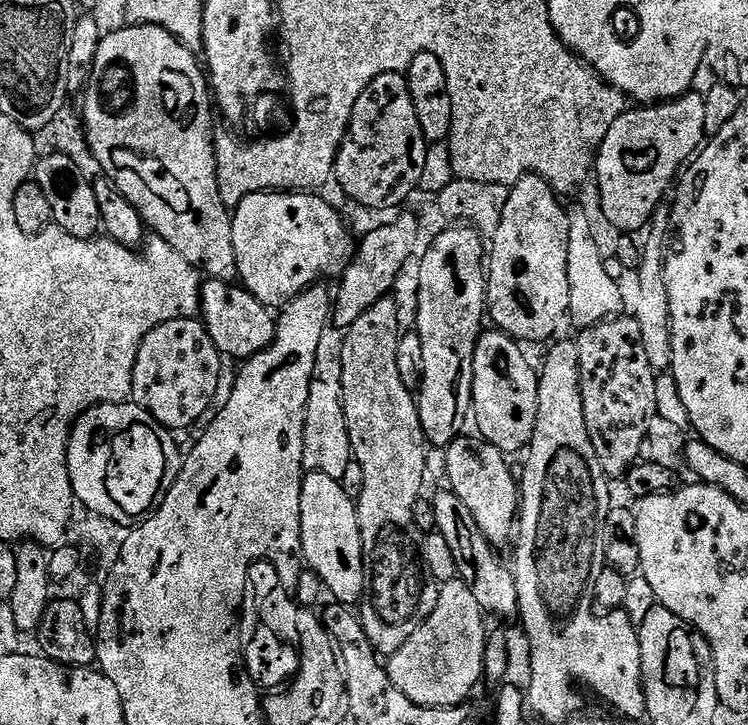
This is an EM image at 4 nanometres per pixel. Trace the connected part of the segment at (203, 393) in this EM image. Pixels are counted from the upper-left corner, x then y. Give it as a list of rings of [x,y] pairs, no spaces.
[[[199,319],[171,320],[160,324],[154,330],[150,330],[150,334],[146,334],[136,355],[132,371],[131,403],[150,413],[164,428],[188,428],[191,424],[198,423],[204,415],[209,415],[208,407],[215,402],[216,395],[220,392],[220,371],[224,368],[223,363],[225,364],[222,355],[215,348]]]

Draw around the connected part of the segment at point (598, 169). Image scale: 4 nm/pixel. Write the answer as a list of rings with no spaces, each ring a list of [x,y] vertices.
[[[699,91],[685,92],[677,100],[669,100],[663,104],[636,106],[624,112],[614,126],[610,126],[610,134],[602,142],[596,154],[594,180],[600,187],[600,208],[604,216],[620,234],[636,234],[647,229],[652,215],[660,205],[665,203],[664,195],[673,187],[674,181],[681,175],[682,169],[700,151],[706,140],[706,102]]]

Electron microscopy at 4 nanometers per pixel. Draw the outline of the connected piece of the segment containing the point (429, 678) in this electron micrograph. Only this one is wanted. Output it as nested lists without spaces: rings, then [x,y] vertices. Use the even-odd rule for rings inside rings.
[[[457,578],[440,585],[438,606],[434,614],[408,641],[387,657],[388,676],[418,706],[427,708],[458,708],[484,676],[484,649],[490,636],[484,633],[486,613],[470,592],[470,587]]]

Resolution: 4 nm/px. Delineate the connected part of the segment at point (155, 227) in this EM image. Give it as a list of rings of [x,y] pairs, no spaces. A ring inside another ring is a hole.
[[[128,24],[127,27],[118,29],[114,33],[105,35],[101,39],[100,45],[98,46],[97,56],[94,58],[93,70],[90,74],[89,82],[87,88],[84,89],[82,93],[82,99],[84,99],[84,112],[82,111],[82,125],[84,136],[87,140],[88,150],[92,153],[93,158],[95,158],[99,164],[99,171],[103,173],[105,177],[121,192],[122,196],[126,198],[130,205],[133,206],[134,210],[138,212],[144,221],[145,225],[155,235],[161,236],[165,242],[167,242],[170,247],[174,250],[178,250],[178,254],[182,254],[182,258],[186,258],[186,262],[190,262],[190,266],[194,266],[197,272],[203,274],[205,277],[211,278],[213,280],[225,280],[227,282],[232,282],[237,279],[236,274],[236,255],[234,254],[234,238],[232,237],[232,218],[229,209],[225,208],[222,198],[220,197],[220,191],[218,190],[218,178],[216,177],[216,142],[214,139],[214,131],[212,132],[212,112],[214,116],[214,96],[210,91],[210,80],[206,75],[205,69],[202,67],[201,61],[198,59],[196,61],[197,53],[190,49],[181,42],[178,38],[174,38],[167,30],[161,28],[159,24]]]

